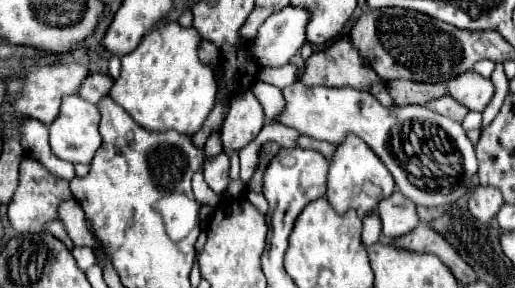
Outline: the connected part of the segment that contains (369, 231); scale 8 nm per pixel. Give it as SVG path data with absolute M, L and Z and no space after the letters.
M370 211L368 215L364 215L362 217L362 223L364 223L364 231L362 231L364 245L378 243L380 241L380 235L382 235L382 221L380 221L378 211Z

